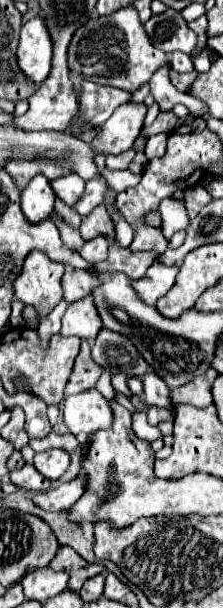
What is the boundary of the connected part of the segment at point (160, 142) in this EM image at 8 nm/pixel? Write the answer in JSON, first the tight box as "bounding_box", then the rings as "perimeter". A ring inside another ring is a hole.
{"bounding_box":[148,133,168,159],"perimeter":[[[158,133],[152,137],[152,153],[148,153],[148,159],[162,157],[166,153],[166,139],[168,139],[166,133]]]}

